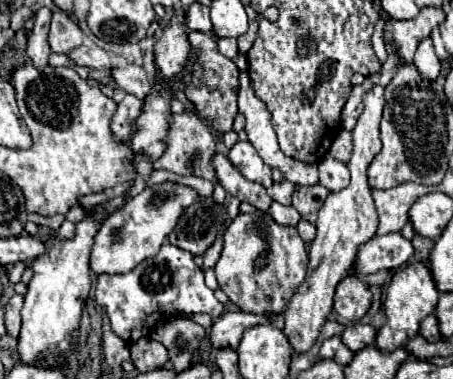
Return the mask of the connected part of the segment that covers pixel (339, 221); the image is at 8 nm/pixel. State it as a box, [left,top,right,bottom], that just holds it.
[283,86,385,352]

